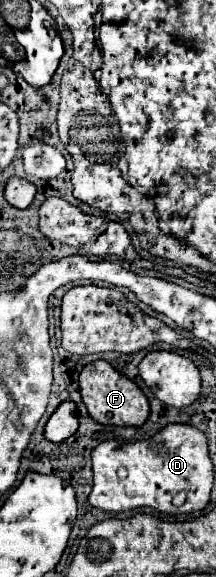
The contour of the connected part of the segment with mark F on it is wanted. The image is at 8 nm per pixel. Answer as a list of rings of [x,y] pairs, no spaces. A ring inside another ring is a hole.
[[[95,360],[87,364],[79,374],[79,390],[83,404],[87,406],[89,416],[99,424],[115,424],[115,426],[141,426],[149,416],[149,402],[141,388],[119,374],[109,362]]]

